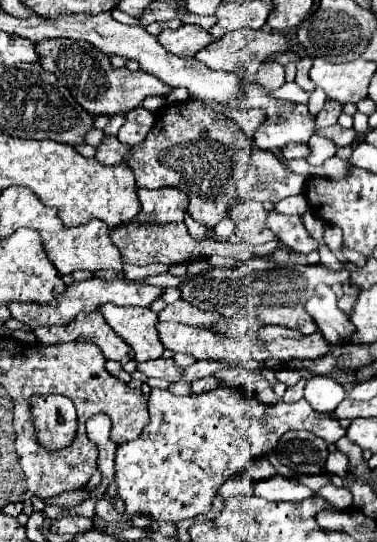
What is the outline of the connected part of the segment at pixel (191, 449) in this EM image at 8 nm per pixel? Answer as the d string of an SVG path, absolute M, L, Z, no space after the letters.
M153 388L149 396L149 414L151 422L145 428L145 434L137 440L121 444L115 456L115 484L119 498L125 502L127 514L147 514L155 520L177 522L185 518L195 518L211 510L211 502L227 478L245 470L247 462L257 456L271 456L277 446L277 440L287 430L307 430L319 434L327 444L335 444L345 430L341 428L335 414L315 414L311 406L301 398L293 404L263 404L251 394L233 388L215 388L205 394L175 396L169 390Z

